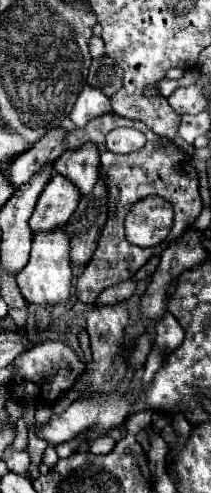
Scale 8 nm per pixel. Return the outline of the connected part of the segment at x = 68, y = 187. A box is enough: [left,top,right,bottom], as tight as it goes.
[30,175,78,231]

